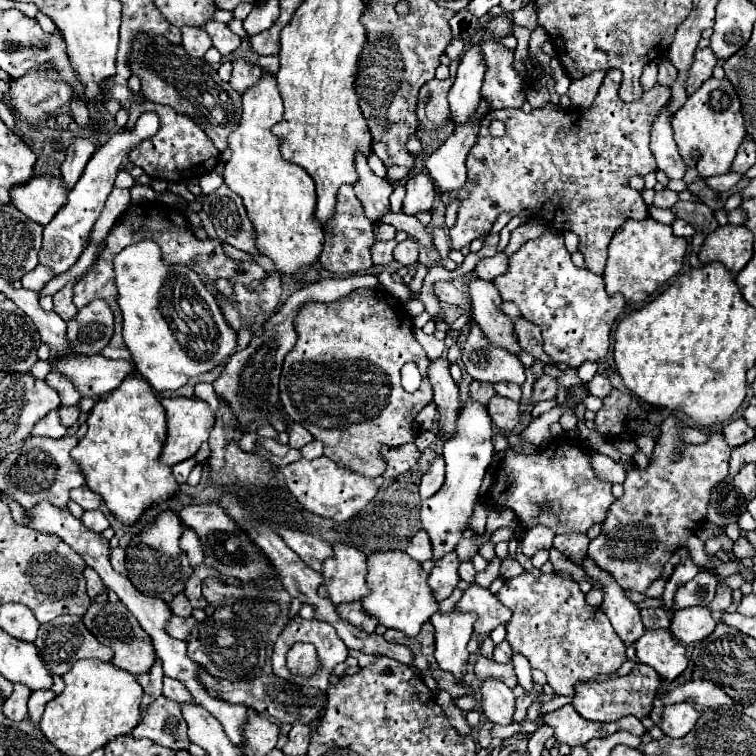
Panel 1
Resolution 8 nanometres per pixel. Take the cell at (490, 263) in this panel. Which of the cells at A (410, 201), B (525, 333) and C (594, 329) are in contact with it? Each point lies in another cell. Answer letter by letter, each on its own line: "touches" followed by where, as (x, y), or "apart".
A: apart
B: apart
C: touches (503, 272)

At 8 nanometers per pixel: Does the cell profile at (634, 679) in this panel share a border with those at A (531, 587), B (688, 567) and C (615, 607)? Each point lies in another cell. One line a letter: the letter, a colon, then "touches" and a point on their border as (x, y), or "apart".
A: touches (575, 687)
B: apart
C: apart

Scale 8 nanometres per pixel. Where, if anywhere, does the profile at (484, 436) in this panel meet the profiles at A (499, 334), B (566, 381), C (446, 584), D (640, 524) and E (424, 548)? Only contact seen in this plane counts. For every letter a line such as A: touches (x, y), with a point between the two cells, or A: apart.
A: apart
B: apart
C: touches (445, 554)
D: apart
E: touches (430, 542)

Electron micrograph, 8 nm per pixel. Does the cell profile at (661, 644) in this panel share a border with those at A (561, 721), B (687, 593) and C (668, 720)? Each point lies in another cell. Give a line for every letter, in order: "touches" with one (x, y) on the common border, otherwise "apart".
A: apart
B: apart
C: apart

